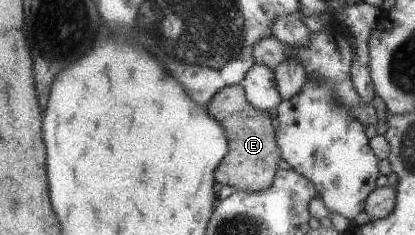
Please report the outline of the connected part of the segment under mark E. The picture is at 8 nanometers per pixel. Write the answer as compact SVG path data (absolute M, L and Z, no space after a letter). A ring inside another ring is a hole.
M240 83L217 90L206 104L206 108L208 114L224 129L228 148L224 158L214 169L213 180L222 186L229 186L234 191L258 192L268 188L281 159L268 111L252 108Z

